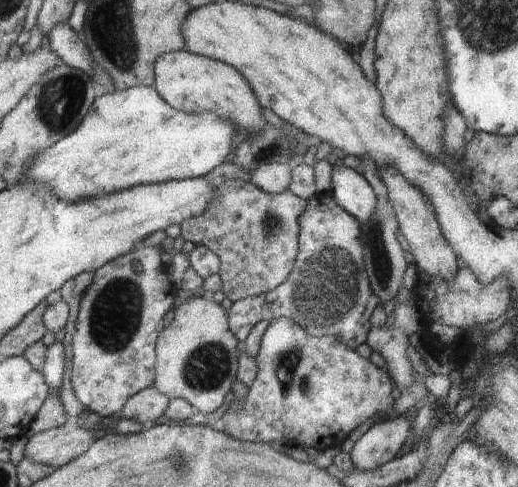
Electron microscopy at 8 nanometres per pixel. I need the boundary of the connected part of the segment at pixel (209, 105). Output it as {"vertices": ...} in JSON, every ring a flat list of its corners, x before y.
{"vertices":[[186,49,165,53,154,65,154,82,158,93,175,110,187,114,219,114,219,118,235,122,239,131,247,132,248,136,261,132,265,126,261,116,261,104,257,104,251,86,240,71,227,63,191,53]]}

